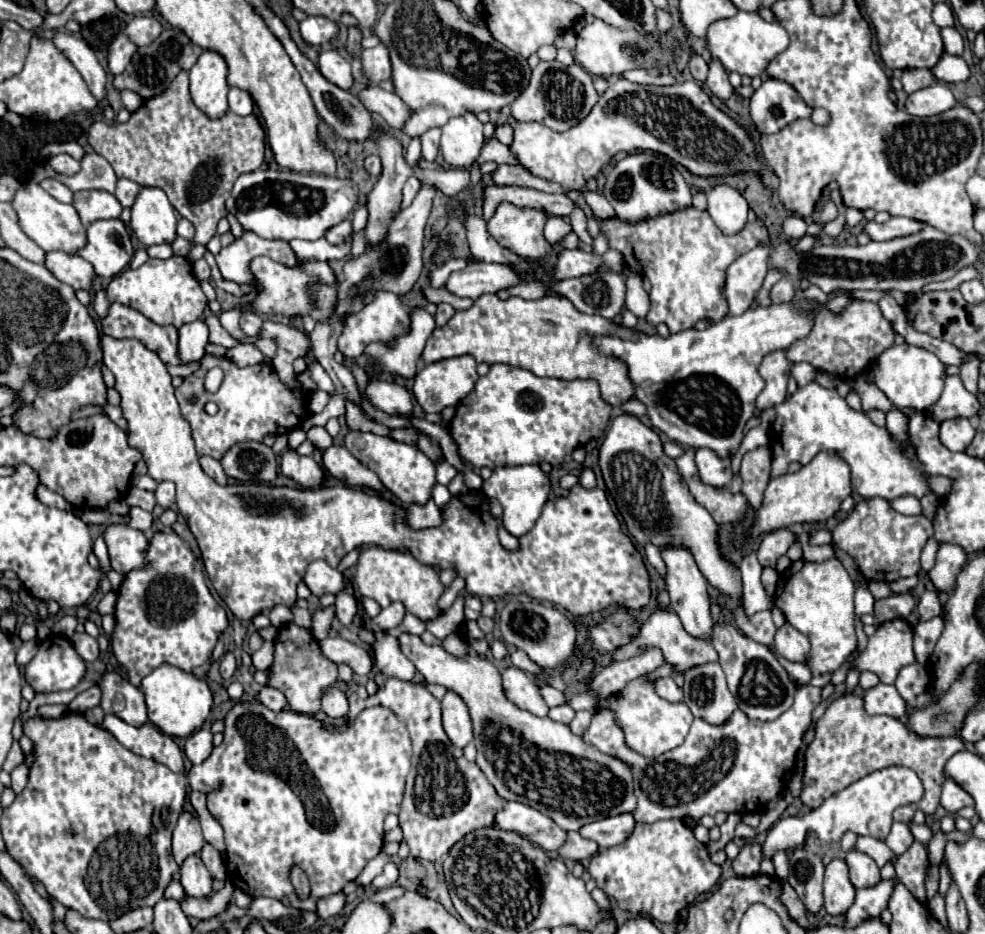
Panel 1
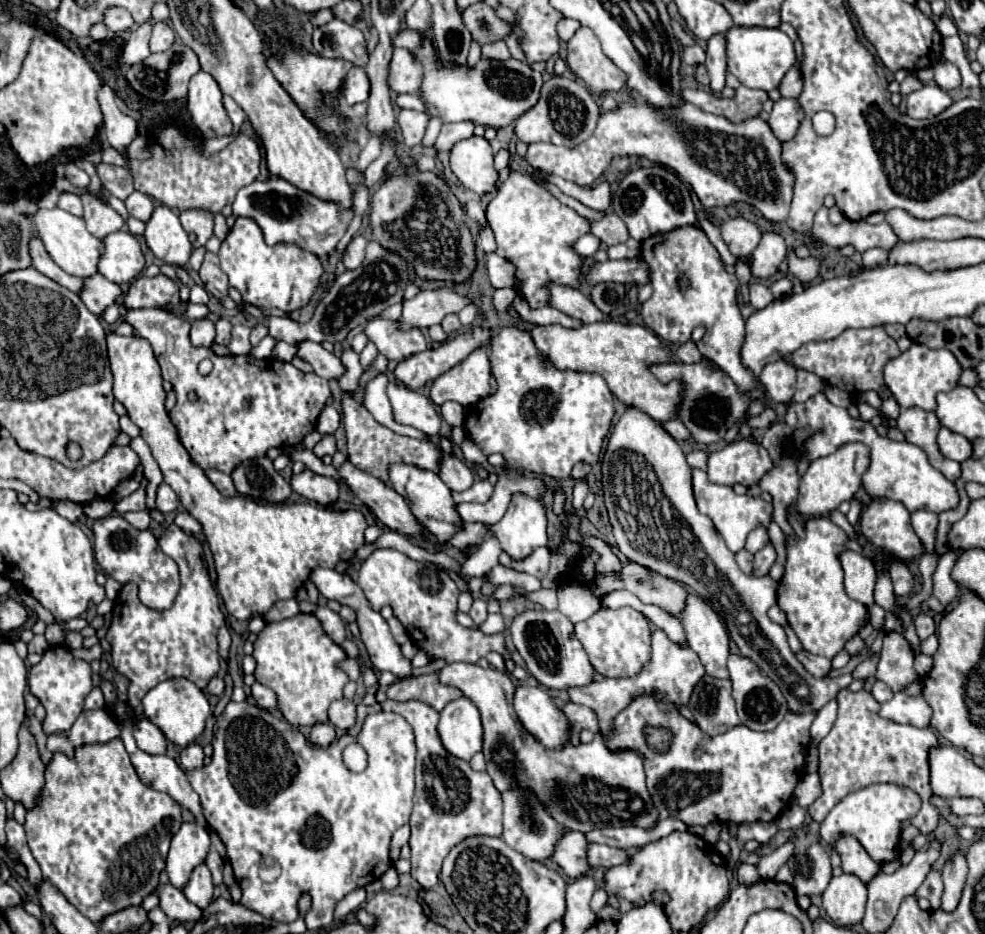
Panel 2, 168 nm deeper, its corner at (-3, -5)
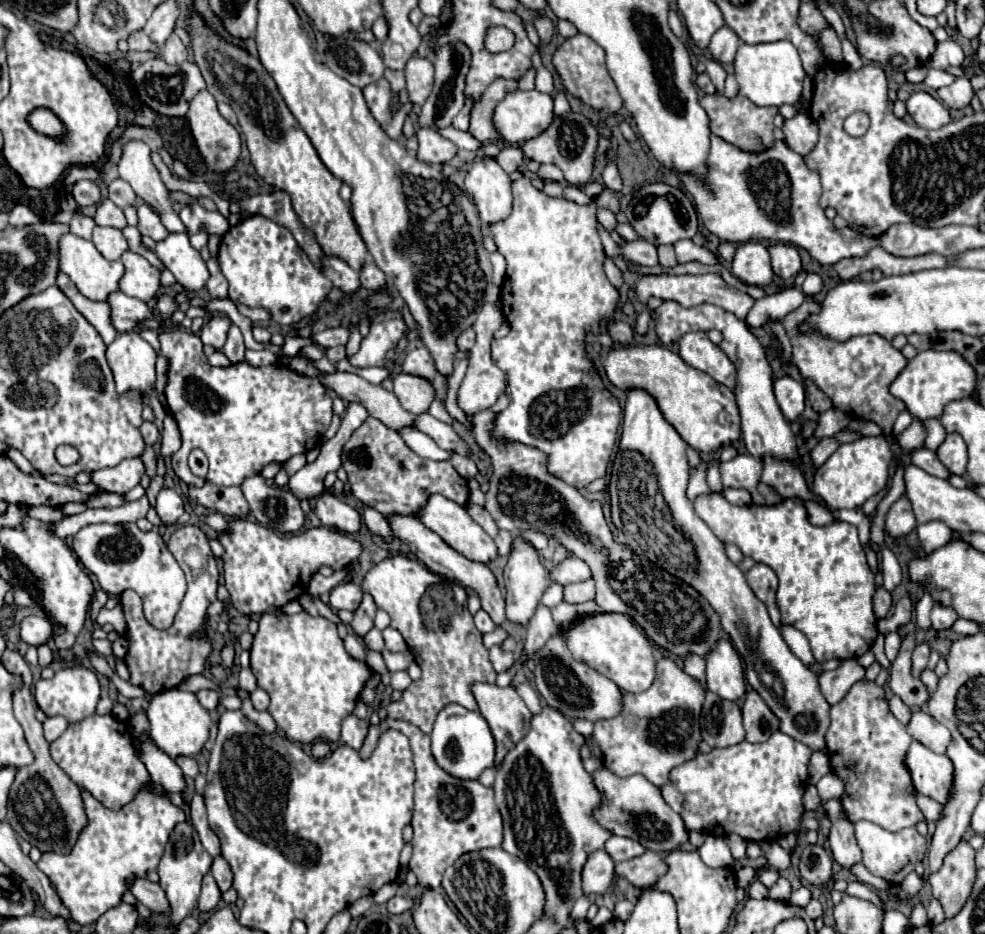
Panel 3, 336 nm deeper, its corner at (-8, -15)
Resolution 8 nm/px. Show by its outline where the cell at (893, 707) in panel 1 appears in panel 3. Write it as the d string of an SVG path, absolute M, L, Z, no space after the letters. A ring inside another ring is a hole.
M922 710L912 712L912 720L908 722L906 730L914 740L922 742L932 752L946 754L946 748L950 744L950 732L940 722L932 720L932 716L928 716L926 712Z

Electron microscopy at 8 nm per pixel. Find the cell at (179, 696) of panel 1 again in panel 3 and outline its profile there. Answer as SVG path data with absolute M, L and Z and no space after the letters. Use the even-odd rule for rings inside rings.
M178 688L166 690L162 694L156 694L154 700L150 702L148 710L148 722L150 722L150 738L152 742L166 752L170 758L176 756L196 756L204 742L208 740L208 732L212 726L212 718L208 710L200 706L196 696L192 692L182 692Z

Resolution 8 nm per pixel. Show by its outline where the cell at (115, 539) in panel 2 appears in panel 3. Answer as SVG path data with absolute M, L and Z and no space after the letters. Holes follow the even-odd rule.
M90 524L74 534L72 550L78 556L78 560L82 562L82 566L98 578L98 584L102 586L102 590L106 594L118 596L124 590L132 588L134 592L138 592L142 596L144 616L154 628L170 628L172 626L172 620L180 606L180 600L184 598L184 592L186 592L186 578L184 578L184 572L178 566L176 558L170 554L166 542L162 540L162 536L156 530L142 532L136 524Z

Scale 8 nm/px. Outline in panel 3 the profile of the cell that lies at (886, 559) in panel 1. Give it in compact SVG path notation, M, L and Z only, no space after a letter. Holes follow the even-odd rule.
M902 496L900 500L896 500L888 512L888 526L886 530L890 532L890 536L906 536L908 532L912 532L916 528L916 516L912 512L910 500L906 496Z

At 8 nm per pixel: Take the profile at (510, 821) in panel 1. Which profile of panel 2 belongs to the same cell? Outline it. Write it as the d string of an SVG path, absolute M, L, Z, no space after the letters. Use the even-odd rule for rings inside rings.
M565 830L563 836L559 838L559 842L555 844L551 860L559 868L563 868L565 876L579 878L579 876L583 876L589 870L589 866L585 862L585 852L587 852L585 834L573 832L573 830Z

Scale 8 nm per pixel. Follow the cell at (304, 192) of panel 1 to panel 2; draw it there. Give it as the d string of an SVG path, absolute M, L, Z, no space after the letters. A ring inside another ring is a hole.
M277 176L269 180L255 180L253 184L241 188L233 202L233 216L255 220L265 236L267 246L275 246L279 242L295 244L317 256L329 256L335 250L337 242L349 228L353 214L355 208L341 208L337 202L321 200Z

